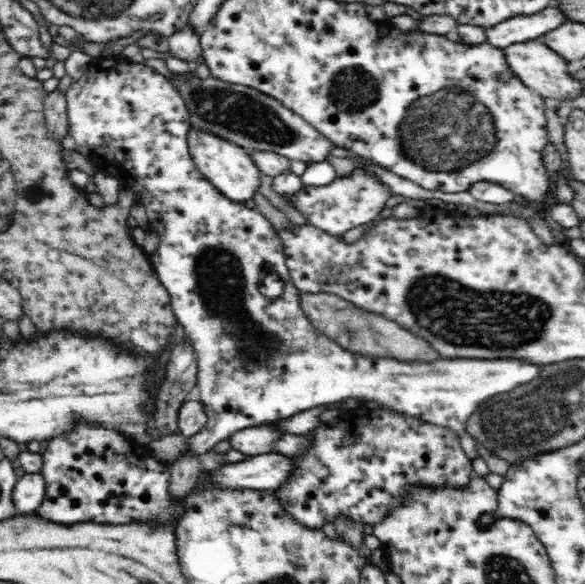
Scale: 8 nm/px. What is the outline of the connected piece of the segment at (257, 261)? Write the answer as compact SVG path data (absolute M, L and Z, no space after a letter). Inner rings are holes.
M94 60L89 69L83 74L77 82L73 83L69 90L64 94L66 96L66 113L68 116L68 128L63 136L62 146L65 149L73 150L73 152L81 153L91 164L97 166L97 162L101 160L101 168L105 168L105 175L116 178L121 187L128 187L135 192L137 202L141 203L145 209L148 220L155 222L153 228L159 236L157 249L149 254L151 264L159 277L163 286L167 289L170 296L170 306L175 313L178 322L181 322L183 328L189 338L191 344L197 352L197 388L201 394L201 405L205 407L205 415L207 415L207 424L205 428L191 437L185 442L185 448L180 454L201 455L211 452L215 444L229 439L229 436L237 434L237 432L257 425L267 425L278 422L282 419L292 417L302 411L324 406L330 403L341 403L347 398L357 398L361 405L364 405L369 400L379 403L383 409L393 409L398 414L405 414L412 418L433 424L437 427L449 427L458 435L460 444L467 456L471 459L477 457L477 444L474 439L467 434L466 424L469 416L475 412L477 406L493 395L501 395L504 392L512 391L514 388L529 384L531 380L535 380L543 365L531 364L531 362L521 362L521 359L449 359L441 358L433 362L401 362L393 358L377 358L376 356L361 356L354 352L349 352L337 344L333 339L330 339L325 333L315 328L301 307L300 290L293 284L289 269L285 264L285 253L283 252L283 241L279 233L275 231L271 222L256 208L247 208L245 204L233 202L230 198L222 195L206 178L199 172L197 166L193 162L188 145L189 130L191 130L192 122L191 115L187 111L187 105L181 93L173 87L171 81L167 77L158 74L153 68L143 64L125 64L125 62L117 62L117 60ZM264 272L277 272L277 275L285 281L285 292L281 296L275 298L267 298L263 296L258 289L259 279Z

